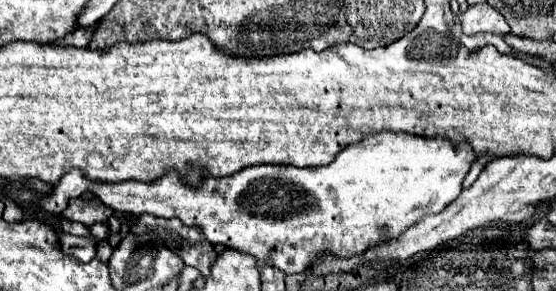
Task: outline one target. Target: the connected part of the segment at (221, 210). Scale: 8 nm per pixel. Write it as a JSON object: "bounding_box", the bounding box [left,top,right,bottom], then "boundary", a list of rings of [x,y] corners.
{"bounding_box":[36,131,476,275],"boundary":[[[378,131],[378,133],[372,133],[368,137],[362,139],[362,143],[354,143],[354,145],[348,145],[344,147],[336,159],[330,163],[330,165],[324,165],[324,167],[294,167],[294,165],[270,165],[270,163],[262,163],[262,165],[250,165],[234,175],[228,175],[228,177],[218,177],[214,179],[212,175],[206,175],[204,177],[204,183],[200,185],[200,189],[188,185],[178,171],[166,171],[160,179],[156,179],[154,183],[142,183],[142,181],[122,181],[122,183],[90,183],[84,179],[82,171],[70,171],[66,173],[58,185],[54,185],[52,189],[52,195],[46,195],[42,197],[42,203],[36,203],[38,209],[46,211],[46,213],[62,213],[66,207],[68,207],[68,201],[70,199],[76,199],[80,197],[82,193],[86,191],[92,191],[102,203],[106,203],[108,207],[112,207],[116,213],[134,213],[134,215],[142,215],[142,213],[152,213],[152,215],[158,215],[158,217],[178,217],[182,223],[186,225],[192,225],[192,227],[200,227],[202,233],[206,235],[206,239],[214,245],[224,245],[224,247],[232,247],[232,249],[238,249],[238,251],[244,251],[244,253],[250,253],[254,255],[256,259],[266,259],[270,263],[274,263],[280,271],[284,273],[304,273],[308,275],[310,273],[310,267],[324,255],[324,253],[332,253],[332,255],[338,255],[340,259],[348,259],[352,255],[360,255],[362,251],[366,251],[366,247],[376,247],[388,239],[398,239],[406,229],[410,229],[412,225],[416,225],[420,219],[424,219],[426,215],[432,215],[432,213],[440,213],[446,209],[448,203],[452,203],[460,191],[462,191],[462,181],[466,177],[466,173],[470,171],[472,163],[476,161],[476,155],[470,147],[470,143],[460,143],[460,145],[454,145],[450,139],[446,137],[420,137],[420,135],[412,135],[412,133],[394,133],[394,131]]]}

